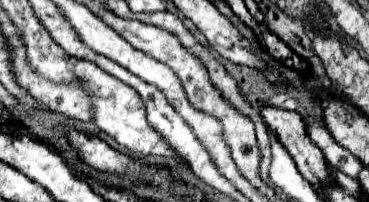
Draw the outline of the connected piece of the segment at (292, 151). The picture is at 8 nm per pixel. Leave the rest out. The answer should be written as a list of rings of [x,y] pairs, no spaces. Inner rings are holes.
[[[261,104],[261,116],[267,128],[285,146],[305,180],[309,180],[313,186],[321,186],[321,182],[333,184],[333,178],[327,172],[327,162],[321,150],[309,140],[305,132],[305,122],[297,112],[287,112],[269,104]]]

